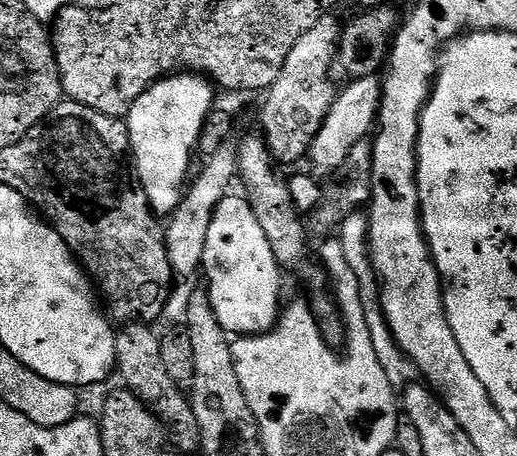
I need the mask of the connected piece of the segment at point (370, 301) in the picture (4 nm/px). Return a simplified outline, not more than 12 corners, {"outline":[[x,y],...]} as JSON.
{"outline":[[350,213],[336,240],[356,283],[372,348],[396,391],[419,380],[386,323],[370,262],[367,214]]}

